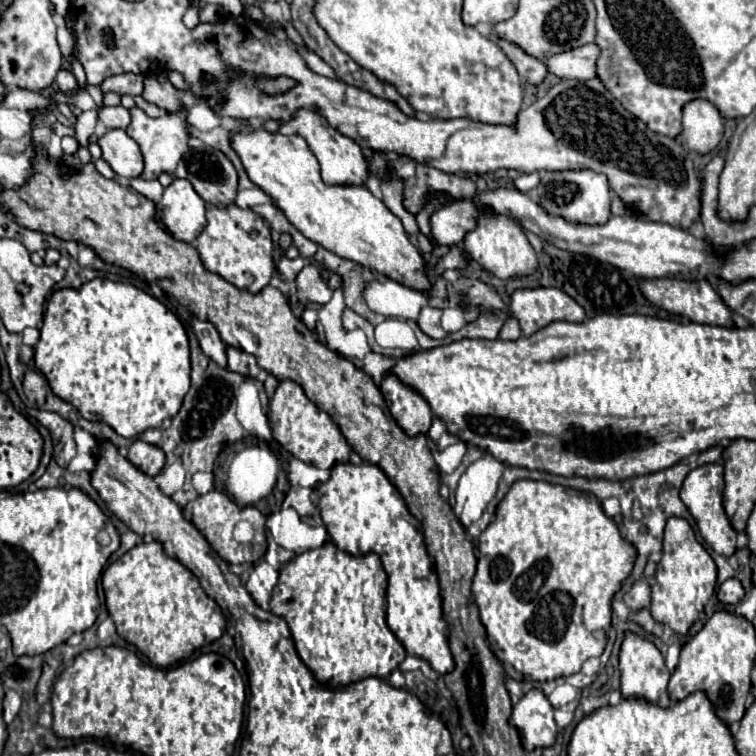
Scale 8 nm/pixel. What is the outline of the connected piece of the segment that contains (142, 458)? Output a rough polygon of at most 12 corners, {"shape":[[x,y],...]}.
{"shape":[[142,440],[128,448],[128,460],[148,476],[160,474],[164,452]]}

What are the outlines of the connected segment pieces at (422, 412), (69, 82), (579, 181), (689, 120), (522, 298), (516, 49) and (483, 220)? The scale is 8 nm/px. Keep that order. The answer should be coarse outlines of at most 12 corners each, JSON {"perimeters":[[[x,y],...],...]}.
{"perimeters":[[[386,374],[380,392],[408,436],[432,424],[428,402],[398,376]],[[60,70],[56,84],[64,94],[72,94],[78,82],[70,70]],[[592,170],[542,172],[546,212],[606,224],[610,186]],[[706,100],[684,106],[682,140],[696,154],[712,152],[724,118]],[[558,288],[516,290],[510,312],[524,336],[584,308]],[[496,38],[518,74],[540,84],[548,74],[546,64],[520,46]],[[490,210],[464,250],[504,280],[530,276],[538,254],[522,228]]]}

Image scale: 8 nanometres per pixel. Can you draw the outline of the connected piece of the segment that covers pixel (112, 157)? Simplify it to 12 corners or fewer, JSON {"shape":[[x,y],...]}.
{"shape":[[108,130],[102,158],[124,178],[144,172],[140,146],[126,130]]}

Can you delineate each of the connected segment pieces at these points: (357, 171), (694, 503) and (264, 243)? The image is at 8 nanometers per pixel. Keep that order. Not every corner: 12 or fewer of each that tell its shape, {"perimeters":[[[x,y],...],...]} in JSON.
{"perimeters":[[[316,110],[280,132],[302,136],[326,184],[364,184],[362,148]],[[722,464],[692,470],[680,490],[706,544],[736,554]],[[236,204],[206,210],[202,264],[256,292],[274,276],[268,222]]]}

